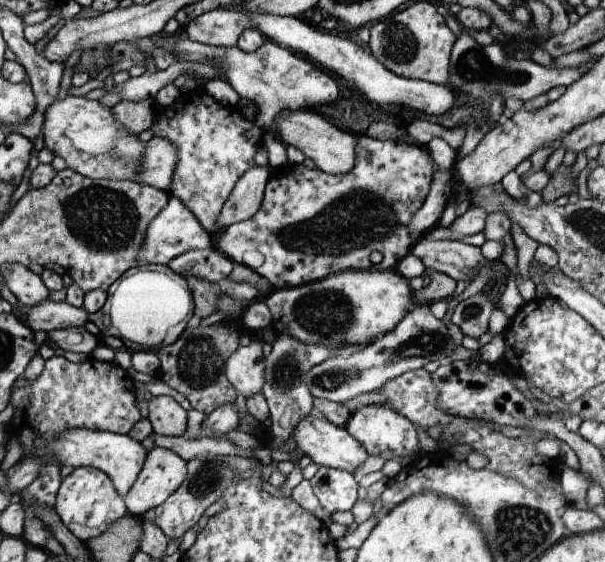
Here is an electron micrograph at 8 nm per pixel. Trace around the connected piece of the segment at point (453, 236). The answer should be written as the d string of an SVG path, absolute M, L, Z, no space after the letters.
M469 206L464 215L457 217L450 227L435 226L423 238L435 242L437 240L461 241L465 236L483 232L487 224L487 216L489 212L485 212L483 208Z

